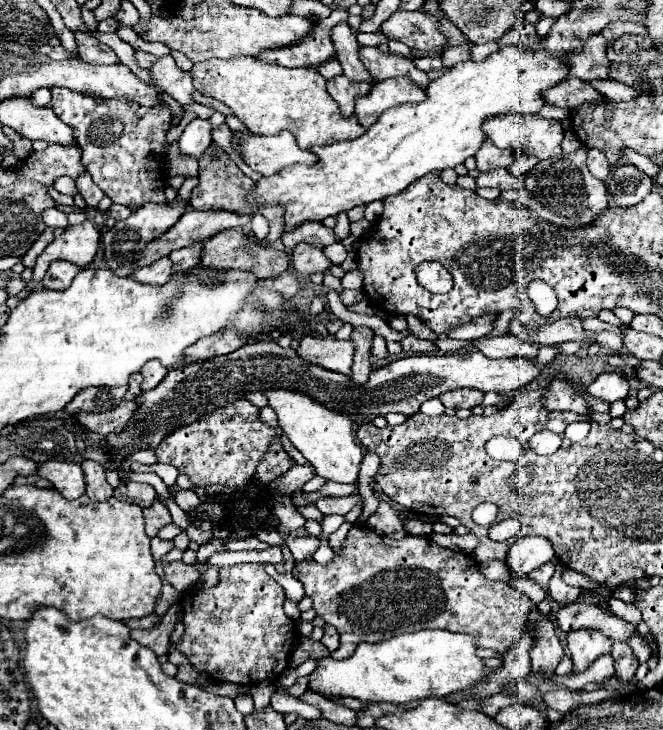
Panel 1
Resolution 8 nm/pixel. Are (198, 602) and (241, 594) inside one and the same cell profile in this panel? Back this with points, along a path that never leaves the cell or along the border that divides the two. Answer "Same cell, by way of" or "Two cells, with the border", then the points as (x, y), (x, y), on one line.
Same cell, by way of (210, 592)

